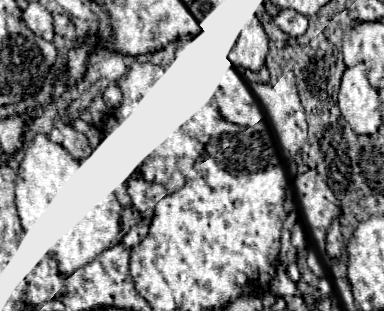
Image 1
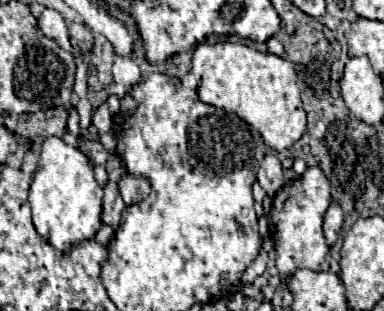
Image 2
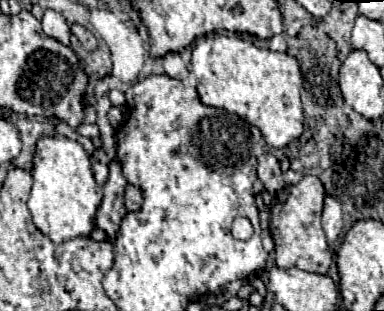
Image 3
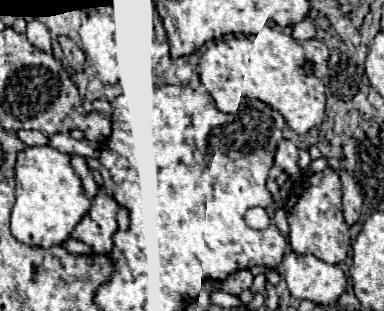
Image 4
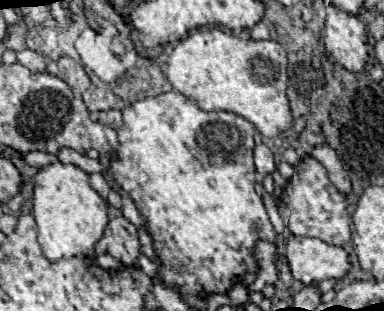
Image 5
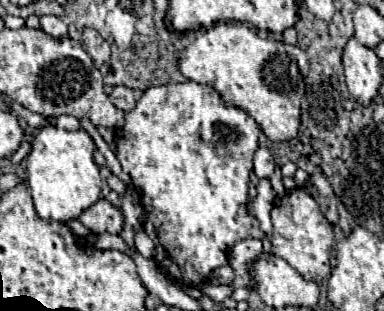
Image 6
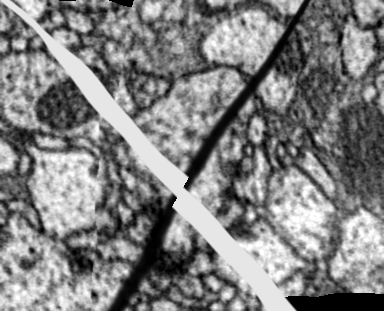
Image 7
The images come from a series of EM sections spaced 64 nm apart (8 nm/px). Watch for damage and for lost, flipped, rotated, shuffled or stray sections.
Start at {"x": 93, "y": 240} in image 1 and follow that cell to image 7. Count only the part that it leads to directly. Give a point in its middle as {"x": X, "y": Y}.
{"x": 67, "y": 190}

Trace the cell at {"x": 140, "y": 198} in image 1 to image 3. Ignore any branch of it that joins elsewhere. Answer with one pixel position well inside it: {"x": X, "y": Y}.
{"x": 133, "y": 199}

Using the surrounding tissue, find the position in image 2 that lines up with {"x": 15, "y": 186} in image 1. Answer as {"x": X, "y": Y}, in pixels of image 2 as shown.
{"x": 30, "y": 192}

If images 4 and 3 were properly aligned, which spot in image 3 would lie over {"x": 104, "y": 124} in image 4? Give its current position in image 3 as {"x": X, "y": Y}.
{"x": 119, "y": 113}

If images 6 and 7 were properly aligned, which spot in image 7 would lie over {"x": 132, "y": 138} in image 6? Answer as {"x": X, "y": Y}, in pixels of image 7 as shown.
{"x": 152, "y": 131}

